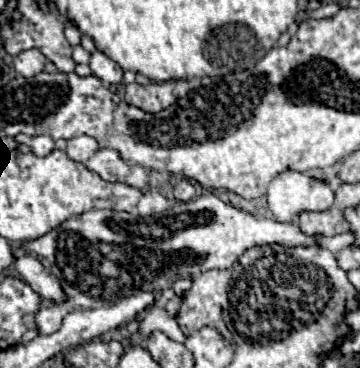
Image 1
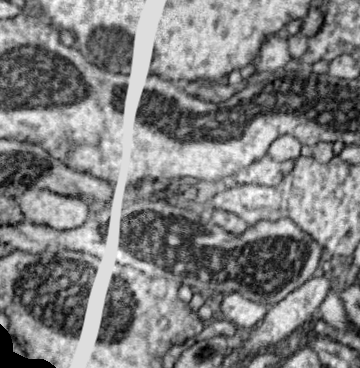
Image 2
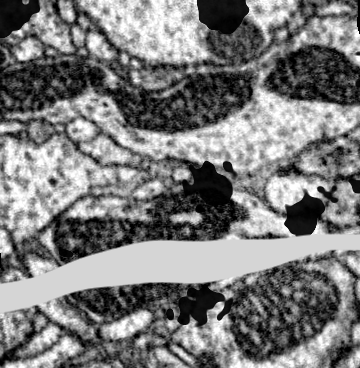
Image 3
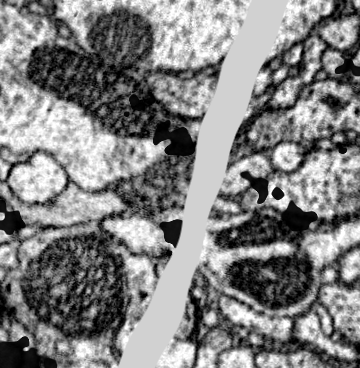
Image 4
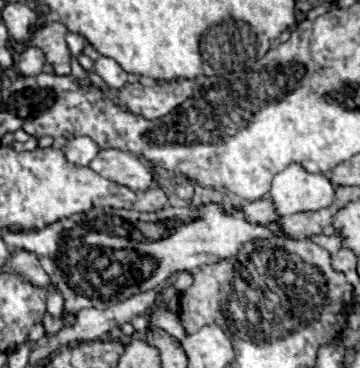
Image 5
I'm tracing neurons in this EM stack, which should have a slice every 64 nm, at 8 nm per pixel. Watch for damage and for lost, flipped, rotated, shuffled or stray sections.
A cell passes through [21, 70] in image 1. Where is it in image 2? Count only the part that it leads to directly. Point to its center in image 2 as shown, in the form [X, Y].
[344, 67]

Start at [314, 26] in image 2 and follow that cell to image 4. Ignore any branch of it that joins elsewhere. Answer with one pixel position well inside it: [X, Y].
[291, 58]

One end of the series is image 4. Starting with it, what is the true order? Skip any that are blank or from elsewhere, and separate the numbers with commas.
4, 5, 1, 3, 2

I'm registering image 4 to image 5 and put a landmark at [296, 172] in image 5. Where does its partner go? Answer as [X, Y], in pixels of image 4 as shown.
[42, 163]

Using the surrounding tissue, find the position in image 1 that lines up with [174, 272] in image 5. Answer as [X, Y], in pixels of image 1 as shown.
[174, 272]

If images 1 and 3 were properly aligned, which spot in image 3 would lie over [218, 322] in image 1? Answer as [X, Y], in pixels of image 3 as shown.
[220, 339]

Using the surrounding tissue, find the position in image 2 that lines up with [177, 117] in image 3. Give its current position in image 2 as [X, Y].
[188, 133]

